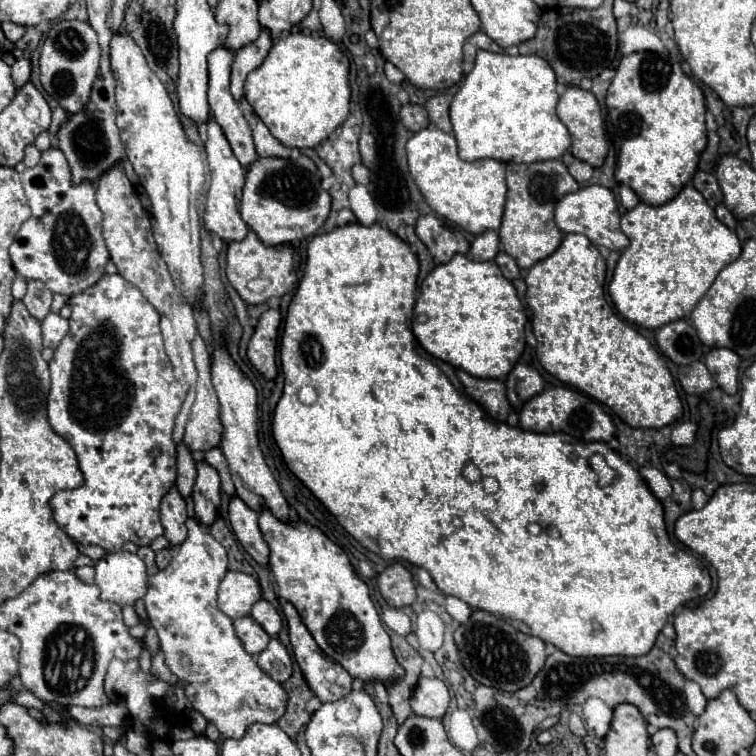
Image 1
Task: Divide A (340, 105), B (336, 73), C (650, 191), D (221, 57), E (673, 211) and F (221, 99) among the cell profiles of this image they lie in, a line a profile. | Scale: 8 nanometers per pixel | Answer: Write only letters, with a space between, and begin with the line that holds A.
A B
C
D F
E

